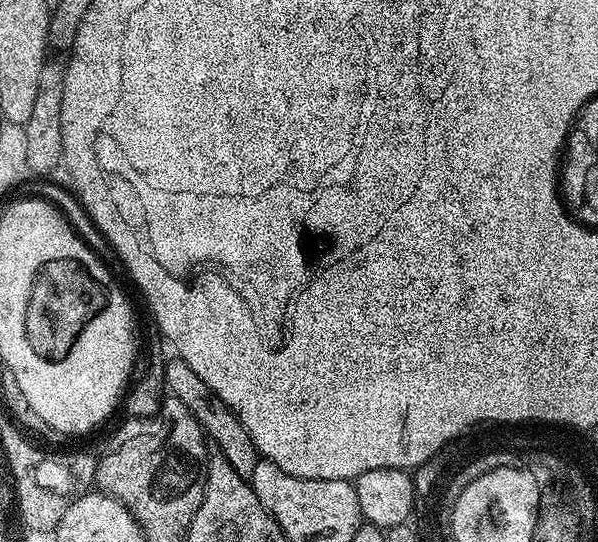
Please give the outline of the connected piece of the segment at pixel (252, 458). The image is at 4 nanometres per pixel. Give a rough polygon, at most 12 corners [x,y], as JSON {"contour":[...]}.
{"contour":[[177,356],[165,389],[249,480],[260,455],[228,404]]}

